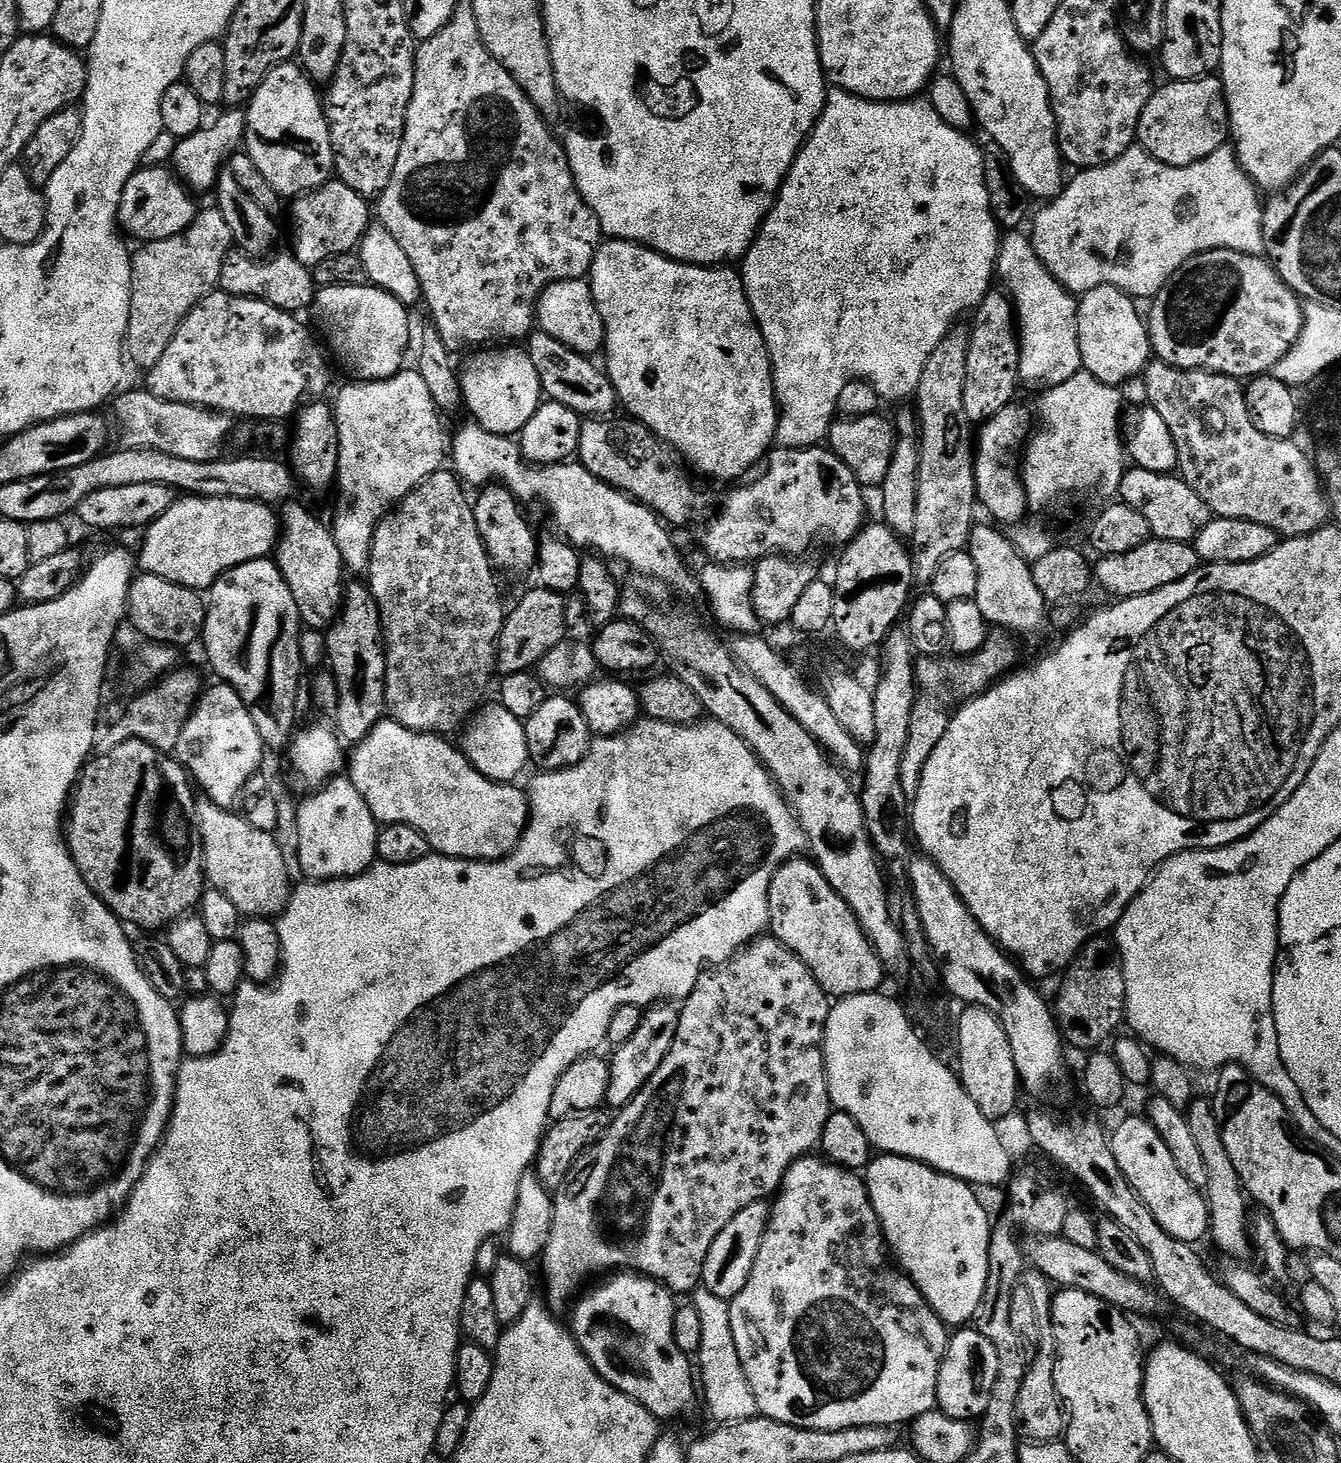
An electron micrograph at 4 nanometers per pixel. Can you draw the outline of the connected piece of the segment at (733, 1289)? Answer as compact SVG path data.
M759 1200L746 1210L738 1210L730 1222L726 1222L726 1230L714 1238L714 1246L710 1246L710 1254L706 1254L702 1287L710 1290L710 1294L718 1294L718 1298L731 1301L742 1294L742 1286L750 1282L750 1274L754 1270L754 1258L758 1258L758 1250L762 1246L762 1238L768 1229L772 1217L772 1204L768 1200Z

